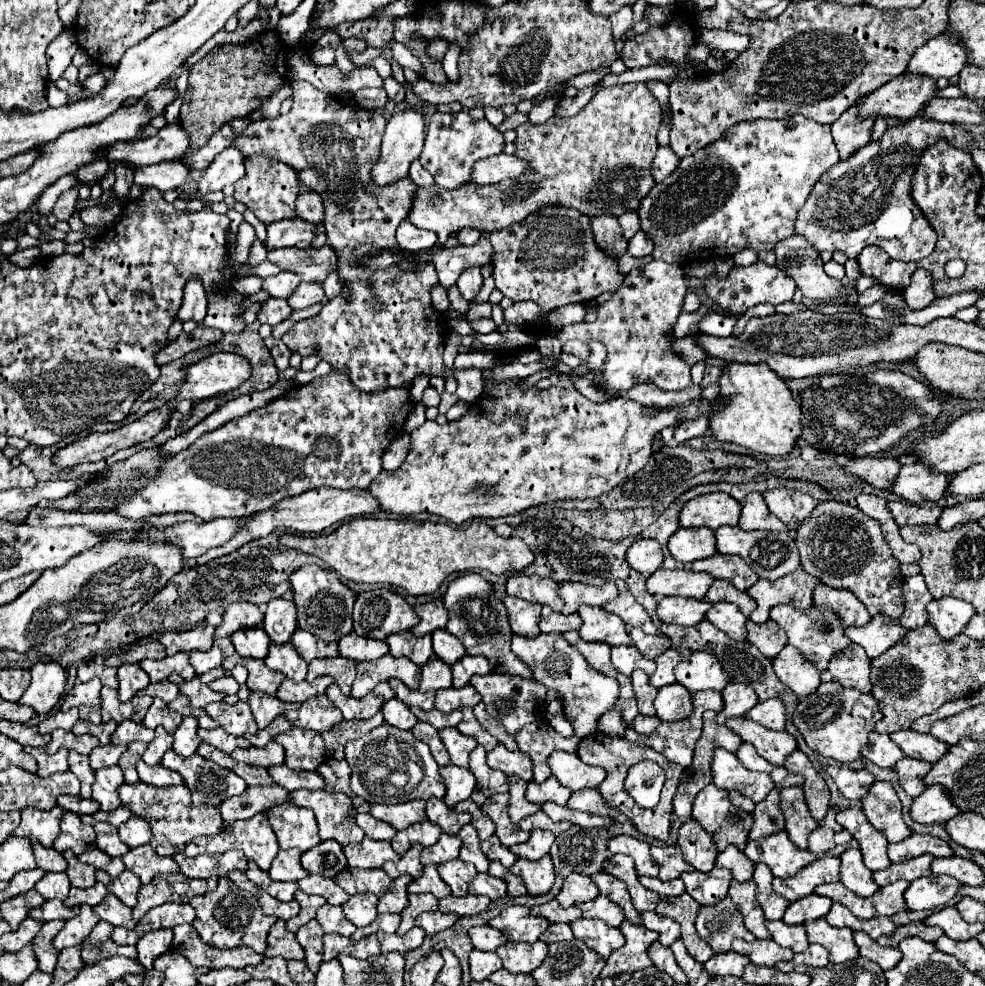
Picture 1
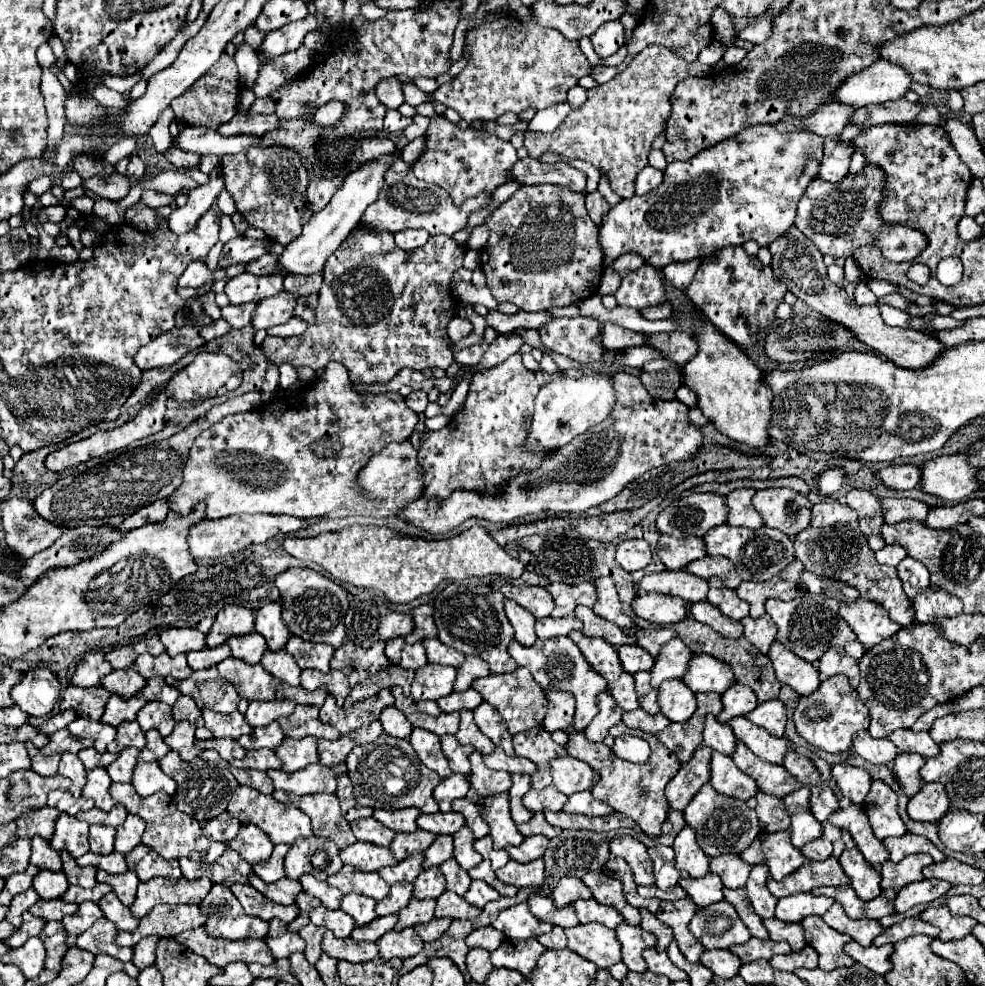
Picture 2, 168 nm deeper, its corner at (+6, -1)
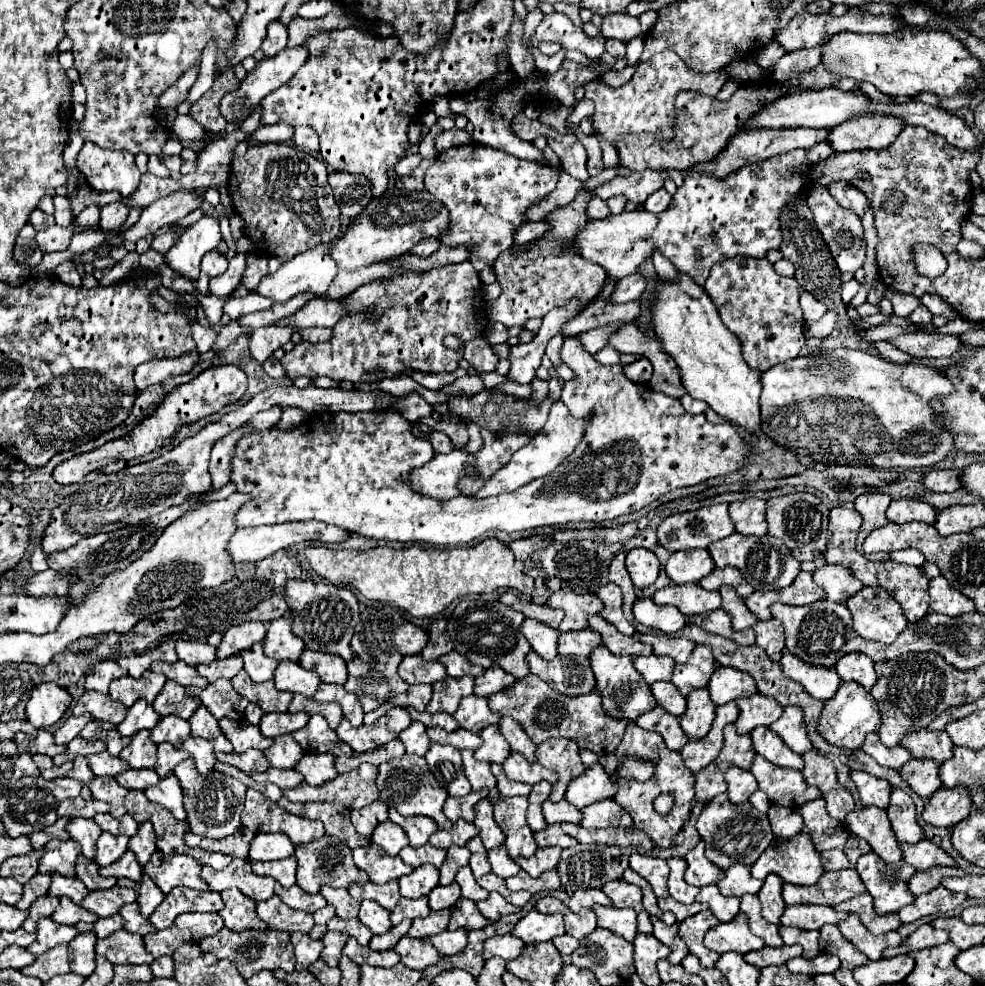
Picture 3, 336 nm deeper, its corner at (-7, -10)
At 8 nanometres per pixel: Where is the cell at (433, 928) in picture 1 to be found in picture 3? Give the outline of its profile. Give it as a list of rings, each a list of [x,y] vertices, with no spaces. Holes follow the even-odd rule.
[[[460,928],[460,930],[444,930],[436,936],[432,936],[432,944],[436,946],[436,950],[442,954],[442,956],[454,956],[458,952],[464,950],[466,946],[466,938],[468,938],[468,930]]]

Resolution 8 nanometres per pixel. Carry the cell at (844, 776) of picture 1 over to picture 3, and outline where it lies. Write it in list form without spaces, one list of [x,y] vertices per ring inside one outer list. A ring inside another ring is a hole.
[[[850,772],[850,778],[856,784],[856,790],[864,806],[878,806],[878,808],[888,806],[892,786],[886,780],[880,780],[868,772]]]

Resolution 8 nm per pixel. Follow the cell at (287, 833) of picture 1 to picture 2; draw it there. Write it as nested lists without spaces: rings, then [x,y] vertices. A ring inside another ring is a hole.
[[[239,785],[239,787],[237,787],[235,795],[233,795],[231,801],[229,801],[227,811],[229,811],[233,817],[237,817],[243,825],[247,825],[247,823],[257,825],[261,831],[265,831],[265,833],[271,837],[271,841],[273,841],[275,845],[279,845],[279,843],[293,845],[297,837],[311,837],[311,835],[313,835],[313,833],[311,833],[309,817],[307,817],[303,811],[299,811],[299,809],[293,807],[293,805],[279,803],[279,801],[273,799],[273,795],[263,795],[263,793],[259,793],[257,789],[247,787],[247,785]]]

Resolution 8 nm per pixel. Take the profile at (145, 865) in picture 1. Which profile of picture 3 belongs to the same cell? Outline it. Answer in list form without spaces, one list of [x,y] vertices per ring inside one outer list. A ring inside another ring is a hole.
[[[154,852],[144,872],[156,882],[156,886],[168,894],[176,886],[186,886],[194,890],[208,890],[208,884],[200,876],[200,864],[188,856],[168,856]]]

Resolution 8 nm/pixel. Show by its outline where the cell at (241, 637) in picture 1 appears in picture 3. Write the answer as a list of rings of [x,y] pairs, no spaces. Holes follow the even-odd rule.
[[[262,642],[256,644],[256,646],[252,646],[250,650],[242,650],[240,656],[244,660],[244,670],[248,672],[248,676],[254,682],[264,682],[264,680],[270,680],[274,676],[278,660],[268,658],[264,654],[264,644]]]

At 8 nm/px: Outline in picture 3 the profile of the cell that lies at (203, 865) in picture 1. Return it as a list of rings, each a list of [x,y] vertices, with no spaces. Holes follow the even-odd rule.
[[[234,858],[234,862],[230,862],[230,866],[220,872],[202,866],[202,878],[210,886],[210,890],[216,892],[238,888],[252,900],[268,900],[274,894],[274,880],[270,876],[254,874],[248,858]]]

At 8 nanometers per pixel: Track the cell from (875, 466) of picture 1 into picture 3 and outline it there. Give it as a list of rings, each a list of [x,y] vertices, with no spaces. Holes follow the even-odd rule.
[[[930,470],[922,482],[930,492],[954,492],[960,488],[958,474],[958,470]]]

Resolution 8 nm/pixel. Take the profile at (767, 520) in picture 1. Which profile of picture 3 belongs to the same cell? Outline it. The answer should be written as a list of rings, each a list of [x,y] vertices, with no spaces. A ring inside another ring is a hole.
[[[746,498],[742,502],[732,502],[730,518],[736,526],[736,532],[746,536],[764,536],[768,530],[764,510],[766,510],[766,500],[760,498]]]

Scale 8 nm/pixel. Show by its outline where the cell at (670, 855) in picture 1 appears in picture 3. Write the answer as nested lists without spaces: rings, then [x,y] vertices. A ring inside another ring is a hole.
[[[668,858],[670,876],[668,876],[668,890],[670,896],[682,904],[692,904],[700,888],[686,884],[684,872],[686,872],[686,860],[684,858]]]

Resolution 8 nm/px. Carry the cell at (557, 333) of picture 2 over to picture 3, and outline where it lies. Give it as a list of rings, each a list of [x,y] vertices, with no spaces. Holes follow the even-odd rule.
[[[564,338],[564,344],[560,348],[560,358],[562,362],[574,372],[574,378],[568,380],[562,388],[562,402],[568,406],[568,410],[572,412],[572,416],[582,418],[588,416],[588,412],[594,414],[592,424],[588,426],[584,440],[580,442],[580,446],[576,446],[574,454],[570,458],[566,458],[552,474],[536,478],[534,482],[528,482],[526,486],[514,490],[514,492],[506,492],[506,494],[498,494],[498,496],[490,496],[490,498],[468,498],[468,496],[456,496],[452,500],[446,502],[438,502],[432,500],[428,496],[422,496],[418,492],[414,492],[410,488],[408,482],[408,472],[412,468],[424,466],[426,462],[432,460],[434,450],[432,444],[414,436],[412,434],[412,424],[402,416],[402,412],[398,410],[384,410],[380,414],[376,412],[322,412],[322,414],[314,414],[308,416],[300,426],[290,428],[290,430],[280,430],[280,428],[268,428],[268,430],[252,430],[250,434],[244,434],[236,446],[234,446],[234,454],[232,454],[232,462],[230,462],[230,482],[236,484],[236,492],[246,492],[252,494],[252,500],[242,504],[240,510],[236,512],[236,526],[238,528],[246,528],[246,526],[262,526],[262,524],[284,524],[284,522],[296,522],[296,520],[320,520],[338,528],[344,528],[348,532],[358,532],[362,536],[370,536],[370,538],[384,538],[384,540],[400,540],[400,542],[428,542],[434,546],[464,546],[468,542],[472,542],[474,538],[482,536],[484,532],[494,532],[494,530],[502,530],[502,532],[522,532],[528,528],[538,528],[538,526],[558,526],[558,524],[566,524],[566,522],[580,522],[580,520],[594,520],[594,522],[602,522],[602,520],[612,520],[618,518],[622,514],[630,514],[636,510],[642,510],[644,506],[648,506],[650,502],[654,502],[658,496],[674,490],[674,488],[682,488],[682,486],[694,486],[700,484],[708,478],[714,476],[722,476],[722,474],[730,474],[734,470],[738,470],[744,462],[746,462],[746,444],[742,442],[740,434],[734,430],[734,426],[730,424],[710,424],[706,420],[704,414],[690,414],[682,408],[678,398],[670,398],[666,394],[654,392],[644,384],[636,384],[632,380],[628,380],[622,374],[622,366],[604,366],[600,364],[594,354],[586,352],[582,342],[578,338]]]

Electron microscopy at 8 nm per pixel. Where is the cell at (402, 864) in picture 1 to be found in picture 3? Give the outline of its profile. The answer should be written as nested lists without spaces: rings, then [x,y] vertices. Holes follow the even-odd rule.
[[[420,866],[420,868],[414,868],[412,874],[400,878],[398,882],[400,882],[400,894],[404,898],[420,898],[420,896],[426,896],[438,884],[438,868],[436,866]]]

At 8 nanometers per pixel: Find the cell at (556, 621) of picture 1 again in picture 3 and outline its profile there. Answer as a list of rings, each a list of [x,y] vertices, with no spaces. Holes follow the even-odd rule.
[[[586,628],[580,632],[562,632],[558,638],[558,652],[568,656],[568,654],[584,654],[588,656],[592,648],[600,646],[602,638],[594,630]]]

